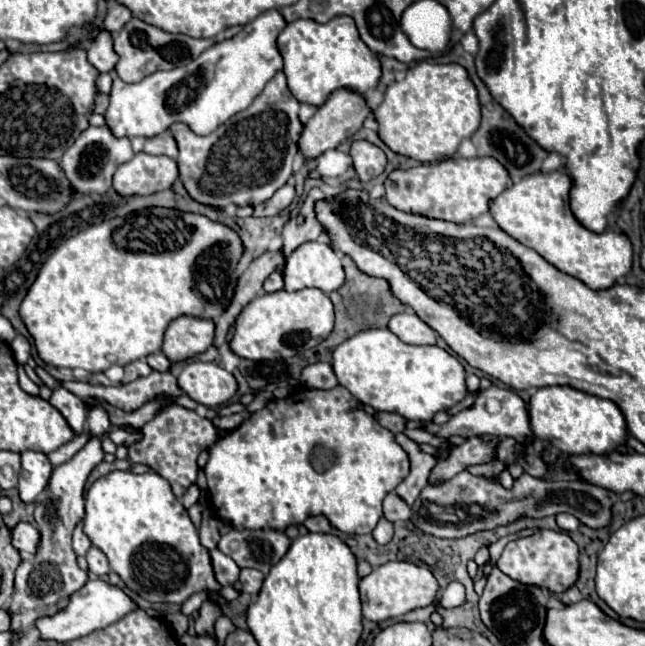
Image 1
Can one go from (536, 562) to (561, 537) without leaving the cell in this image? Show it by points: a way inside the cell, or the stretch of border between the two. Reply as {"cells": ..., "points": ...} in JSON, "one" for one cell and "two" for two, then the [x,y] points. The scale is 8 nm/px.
{"cells":"one","points":[[546,542]]}

